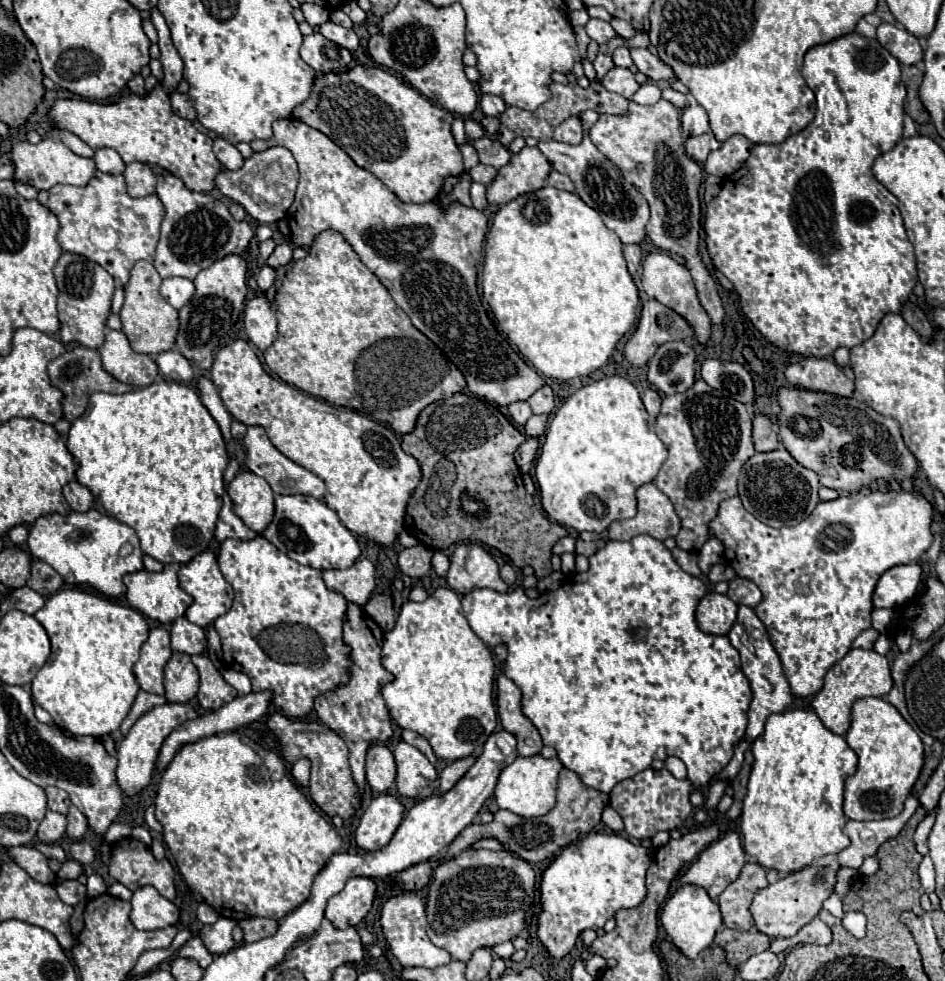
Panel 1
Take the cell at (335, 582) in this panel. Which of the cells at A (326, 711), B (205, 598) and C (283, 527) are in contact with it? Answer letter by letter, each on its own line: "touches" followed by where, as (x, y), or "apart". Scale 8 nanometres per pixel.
A: touches (356, 604)
B: apart
C: touches (342, 568)

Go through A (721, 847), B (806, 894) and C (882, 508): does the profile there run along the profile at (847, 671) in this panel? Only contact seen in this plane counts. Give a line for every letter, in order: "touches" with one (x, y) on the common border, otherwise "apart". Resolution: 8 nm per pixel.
A: apart
B: apart
C: touches (828, 671)

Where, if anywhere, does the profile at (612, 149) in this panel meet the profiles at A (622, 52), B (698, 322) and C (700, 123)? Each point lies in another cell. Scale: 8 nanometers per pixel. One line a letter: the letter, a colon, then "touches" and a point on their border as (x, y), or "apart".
A: apart
B: touches (697, 294)
C: touches (681, 124)

